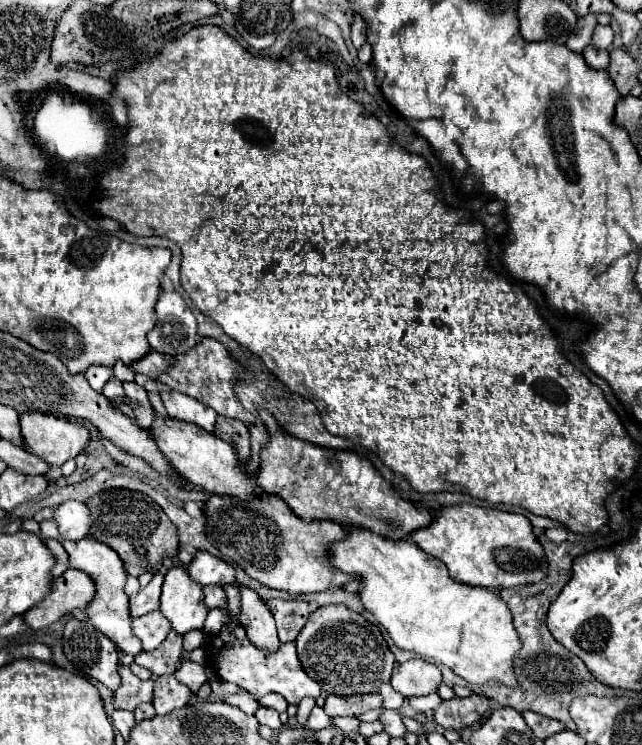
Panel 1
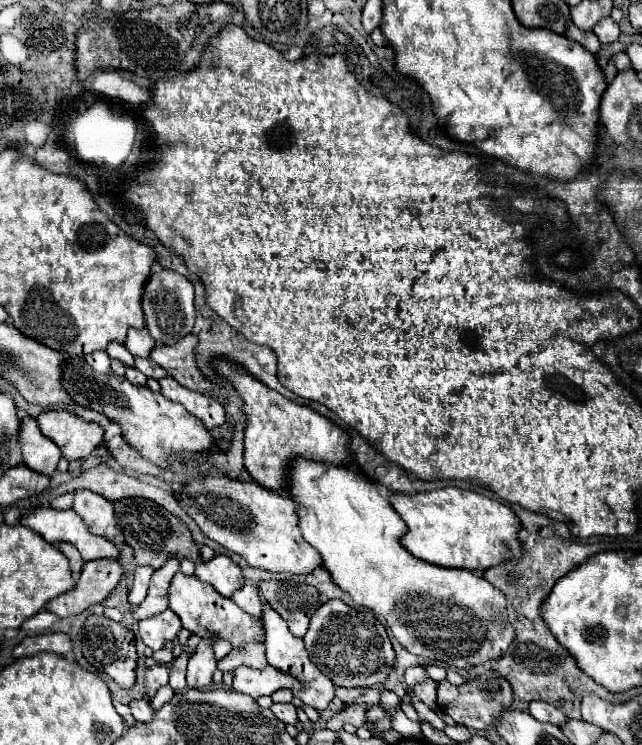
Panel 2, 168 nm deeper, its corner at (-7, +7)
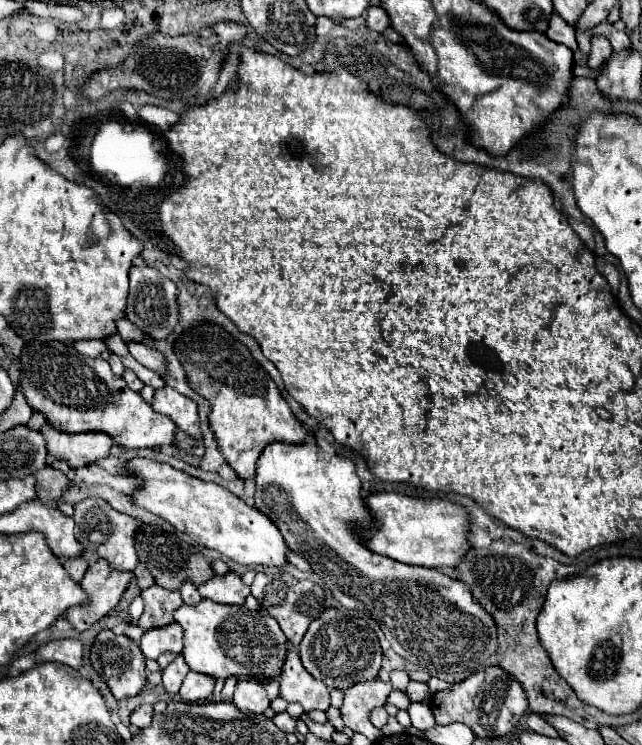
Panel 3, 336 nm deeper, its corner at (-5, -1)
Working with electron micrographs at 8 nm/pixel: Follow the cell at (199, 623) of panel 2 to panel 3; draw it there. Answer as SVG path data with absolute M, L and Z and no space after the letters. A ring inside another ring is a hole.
M210 600L198 604L182 604L174 612L174 620L184 628L184 658L190 670L226 680L228 676L276 678L286 656L286 636L278 622L266 610L244 614L242 606L226 606Z

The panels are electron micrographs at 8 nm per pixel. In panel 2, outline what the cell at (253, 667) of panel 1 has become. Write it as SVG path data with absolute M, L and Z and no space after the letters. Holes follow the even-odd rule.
M246 666L234 670L232 688L240 694L248 694L254 700L260 696L270 696L280 688L294 688L294 686L298 686L294 678L288 678L286 674L272 670L272 666L266 666L264 670L252 670Z

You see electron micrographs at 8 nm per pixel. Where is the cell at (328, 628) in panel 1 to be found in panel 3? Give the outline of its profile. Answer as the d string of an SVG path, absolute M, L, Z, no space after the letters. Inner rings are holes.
M336 608L324 610L322 616L310 624L298 650L304 668L314 678L322 680L330 690L334 688L346 690L358 682L368 682L378 678L384 658L378 636L368 626L368 622L362 616L350 616Z

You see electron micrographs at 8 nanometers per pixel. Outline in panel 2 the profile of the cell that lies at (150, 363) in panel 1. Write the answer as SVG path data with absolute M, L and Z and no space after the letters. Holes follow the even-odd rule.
M130 328L130 330L128 330L128 336L126 336L126 342L124 342L124 346L128 348L128 352L130 352L132 356L140 356L140 358L148 358L148 350L152 350L154 344L156 344L156 342L154 342L154 338L148 334L146 328L140 328L140 330Z

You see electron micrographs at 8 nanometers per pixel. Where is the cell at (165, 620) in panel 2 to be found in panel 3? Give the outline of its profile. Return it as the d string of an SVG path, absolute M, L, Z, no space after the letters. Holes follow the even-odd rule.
M172 622L162 628L150 628L144 632L140 640L140 648L146 658L154 658L154 660L164 652L178 654L182 652L182 628L178 626L178 622Z

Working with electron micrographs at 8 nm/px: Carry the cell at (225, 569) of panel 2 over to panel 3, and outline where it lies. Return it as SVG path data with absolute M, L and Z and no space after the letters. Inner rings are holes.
M226 572L214 574L210 580L198 586L198 592L202 598L208 598L218 604L242 604L250 594L250 588L244 586L238 574Z

